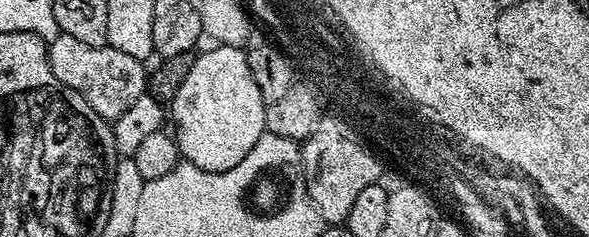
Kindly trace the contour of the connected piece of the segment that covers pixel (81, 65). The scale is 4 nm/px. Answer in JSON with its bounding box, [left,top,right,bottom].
[47,33,149,119]

